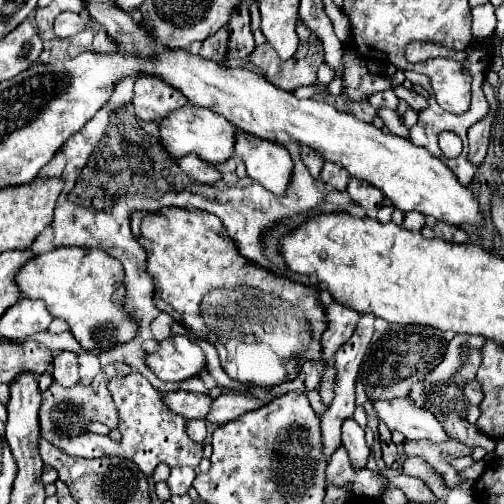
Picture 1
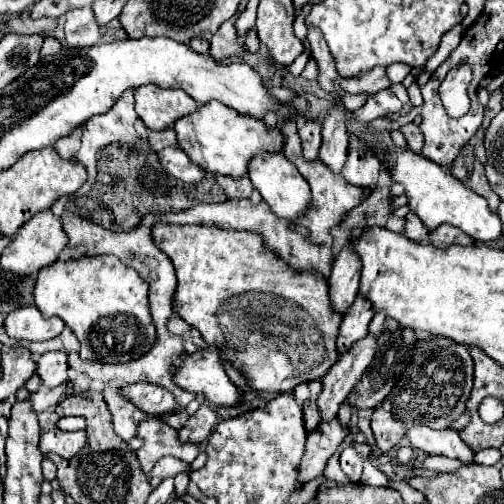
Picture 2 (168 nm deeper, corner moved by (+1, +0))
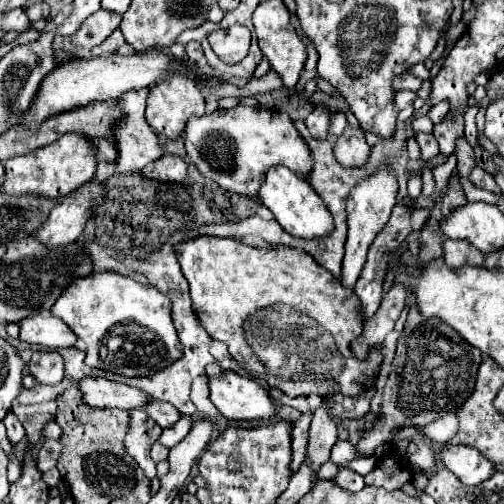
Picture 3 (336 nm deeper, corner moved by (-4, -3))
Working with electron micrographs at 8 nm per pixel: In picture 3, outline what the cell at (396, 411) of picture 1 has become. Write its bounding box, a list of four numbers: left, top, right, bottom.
[441,445,495,487]

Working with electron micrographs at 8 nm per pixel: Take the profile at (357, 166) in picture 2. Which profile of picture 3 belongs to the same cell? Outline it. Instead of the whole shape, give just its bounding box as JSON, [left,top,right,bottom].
[333,125,369,167]

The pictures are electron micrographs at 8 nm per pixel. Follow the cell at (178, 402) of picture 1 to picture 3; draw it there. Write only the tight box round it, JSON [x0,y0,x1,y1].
[79,377,151,409]

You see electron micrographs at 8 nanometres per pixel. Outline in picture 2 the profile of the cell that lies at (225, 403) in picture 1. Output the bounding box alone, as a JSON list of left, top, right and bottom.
[180,404,218,444]

